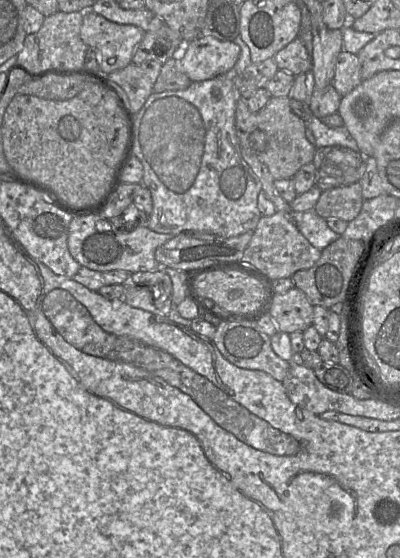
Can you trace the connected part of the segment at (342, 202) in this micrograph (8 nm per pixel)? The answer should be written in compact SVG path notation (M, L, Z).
M355 182L323 190L313 210L324 219L336 217L349 222L358 215L363 201L361 184Z

